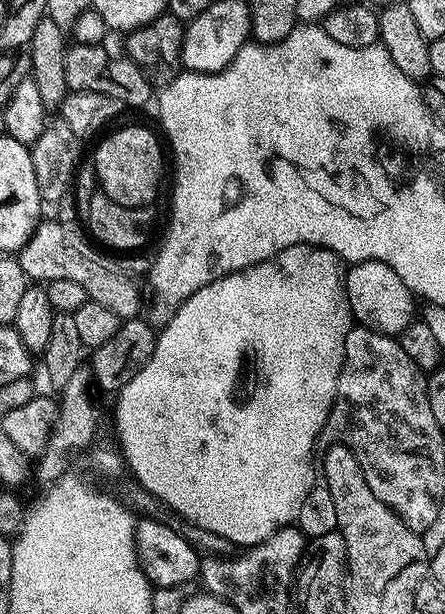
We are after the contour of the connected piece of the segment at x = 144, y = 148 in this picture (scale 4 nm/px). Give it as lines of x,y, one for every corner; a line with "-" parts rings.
123,126
112,134
106,134
98,139
99,147
95,150
98,189
107,194
109,200
117,200
117,204
125,204
129,208
150,207
150,202
159,194
159,169
163,166
163,154
165,158
164,147
163,150
159,147
160,135
155,135
147,126

